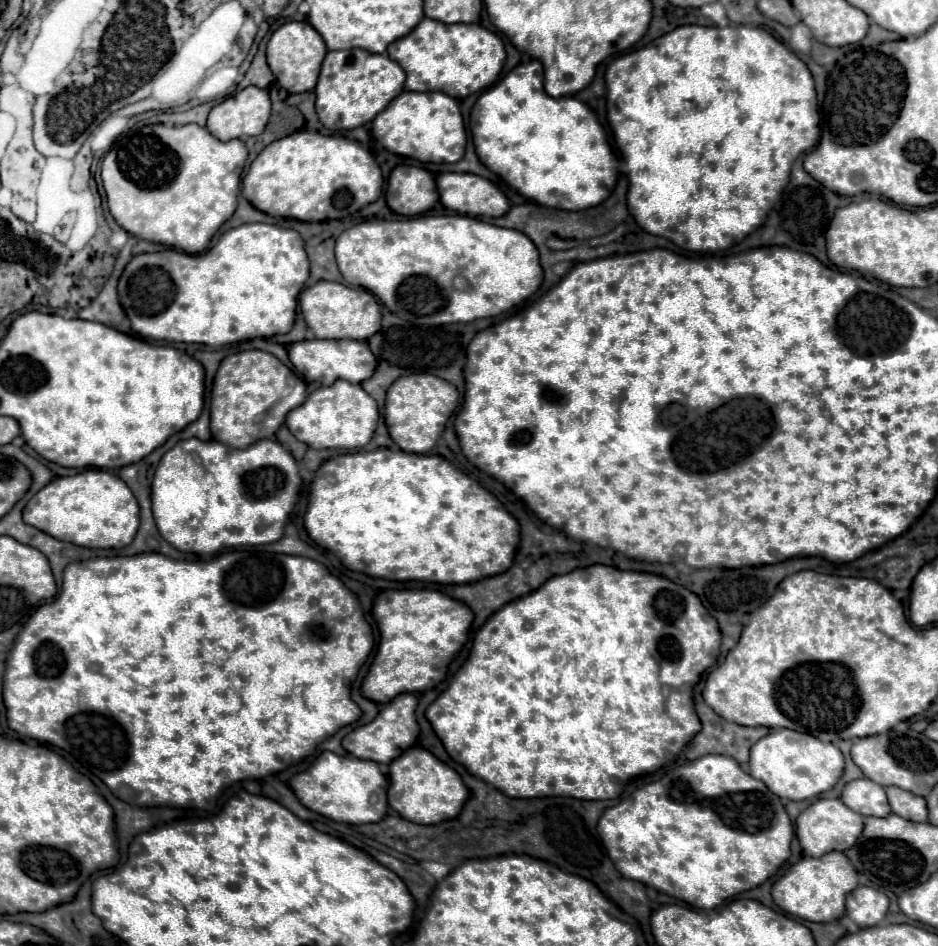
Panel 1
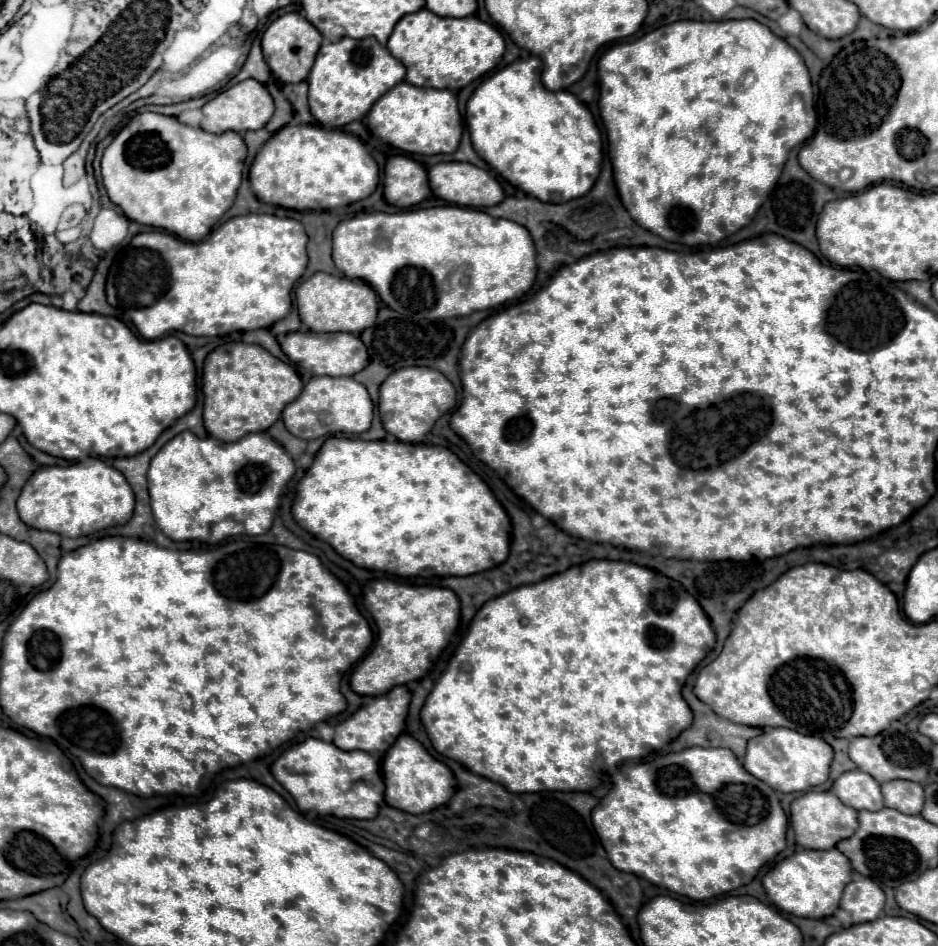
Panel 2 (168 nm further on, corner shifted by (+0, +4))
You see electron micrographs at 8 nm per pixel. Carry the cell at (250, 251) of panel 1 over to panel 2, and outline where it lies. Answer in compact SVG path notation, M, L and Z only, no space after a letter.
M244 215L244 217L232 217L230 221L222 223L218 229L214 229L210 233L208 239L204 239L202 243L188 243L188 241L180 241L174 235L168 233L140 233L136 235L128 247L124 247L118 257L114 259L114 265L110 267L110 275L108 275L108 283L106 283L106 293L108 293L108 303L116 309L120 309L122 313L126 313L126 317L136 325L138 333L144 339L158 339L168 331L182 331L186 335L198 335L198 337L222 337L234 331L256 331L256 329L268 329L272 327L276 321L284 319L290 309L292 309L292 289L298 283L298 279L304 275L306 263L308 263L308 255L306 255L306 243L308 237L304 233L304 227L300 221L296 219L280 219L276 215Z

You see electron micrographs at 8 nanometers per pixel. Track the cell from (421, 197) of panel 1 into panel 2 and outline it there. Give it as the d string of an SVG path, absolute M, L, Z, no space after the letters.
M394 155L384 167L384 197L400 209L414 207L428 199L428 171L414 159Z

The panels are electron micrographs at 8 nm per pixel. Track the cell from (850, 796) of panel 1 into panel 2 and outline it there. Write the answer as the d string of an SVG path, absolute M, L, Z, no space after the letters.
M848 771L842 773L832 785L832 793L848 807L856 811L880 811L884 807L884 797L880 791L880 783L872 779L872 775L864 771Z

